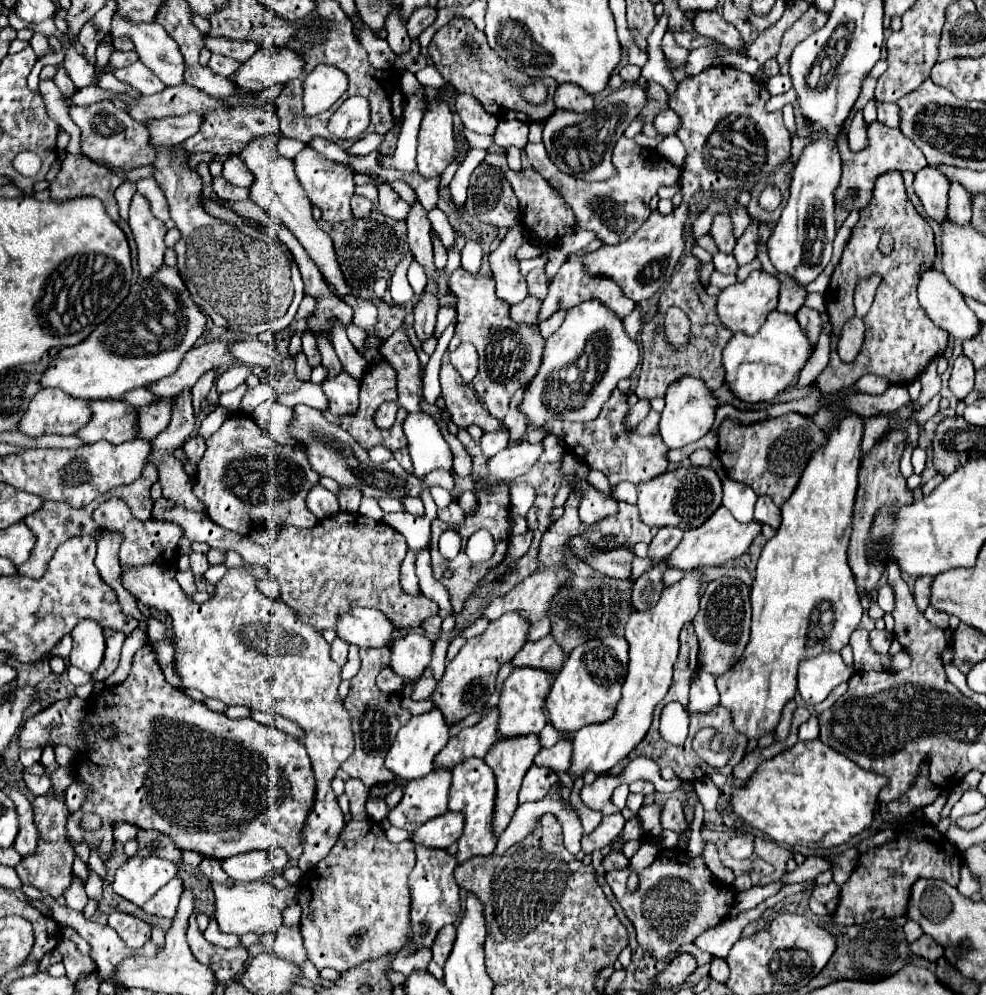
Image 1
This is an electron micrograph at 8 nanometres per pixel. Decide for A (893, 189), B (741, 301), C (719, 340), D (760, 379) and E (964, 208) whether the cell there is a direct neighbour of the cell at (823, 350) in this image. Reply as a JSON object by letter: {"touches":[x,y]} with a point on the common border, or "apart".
{"A":{"touches":[830,343]},"B":"apart","C":"apart","D":{"touches":[805,364]},"E":"apart"}

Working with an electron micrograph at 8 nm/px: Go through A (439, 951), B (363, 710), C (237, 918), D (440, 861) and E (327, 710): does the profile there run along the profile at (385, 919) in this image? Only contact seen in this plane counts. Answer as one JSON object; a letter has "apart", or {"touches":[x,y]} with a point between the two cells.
{"A":"apart","B":{"touches":[360,781]},"C":{"touches":[298,894]},"D":{"touches":[410,896]},"E":{"touches":[328,852]}}

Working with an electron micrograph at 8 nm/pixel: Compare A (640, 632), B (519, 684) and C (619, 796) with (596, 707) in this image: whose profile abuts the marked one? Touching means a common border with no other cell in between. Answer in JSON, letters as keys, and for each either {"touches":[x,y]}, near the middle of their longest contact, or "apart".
{"A":{"touches":[621,690]},"B":{"touches":[549,689]},"C":"apart"}

